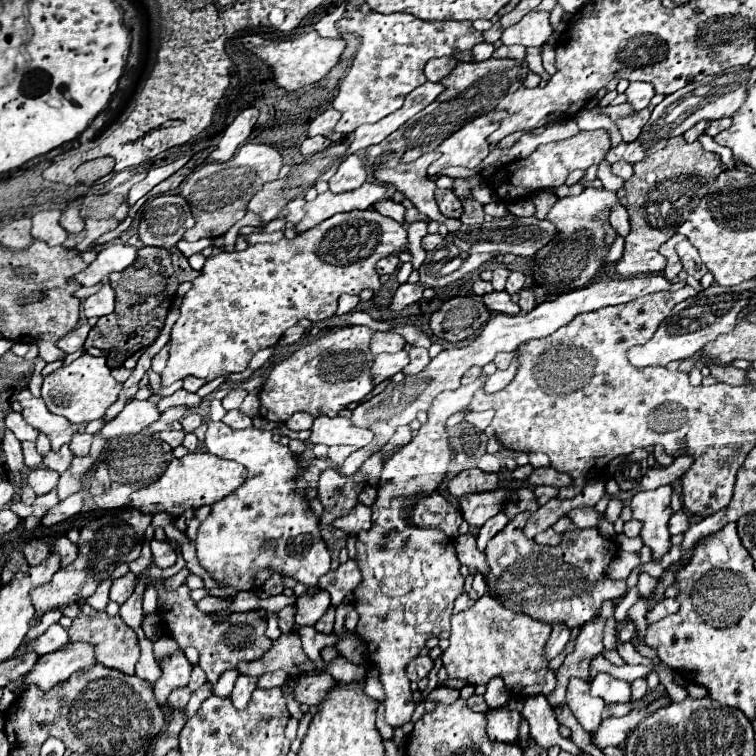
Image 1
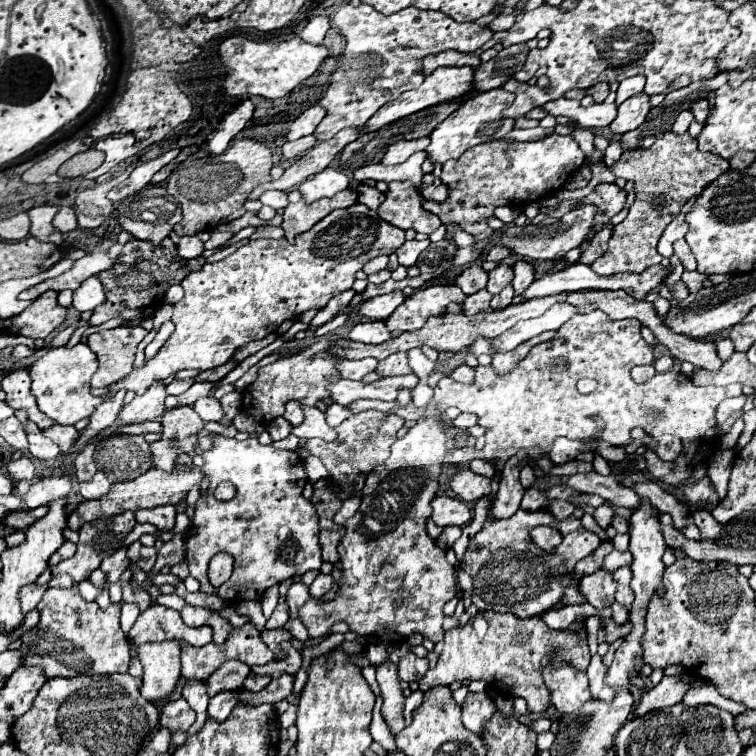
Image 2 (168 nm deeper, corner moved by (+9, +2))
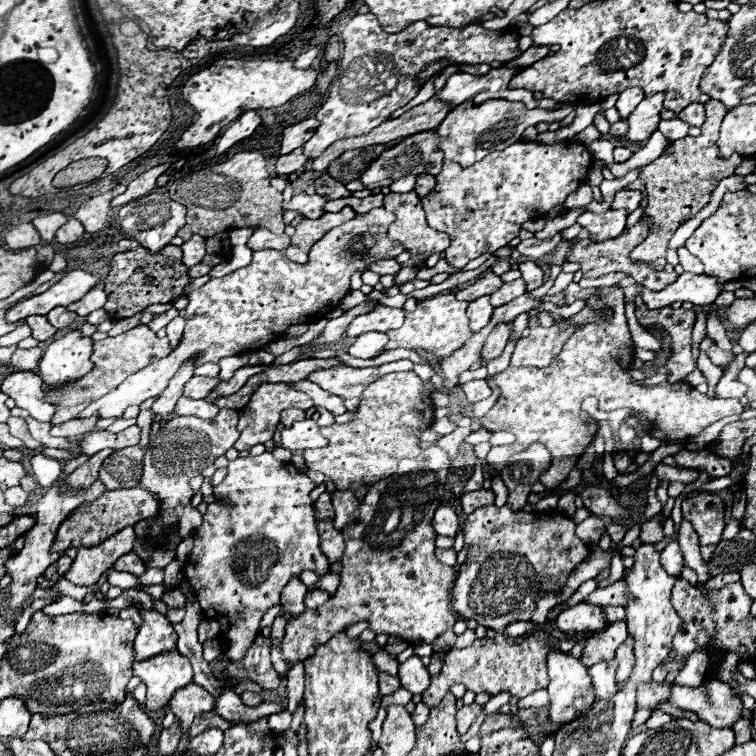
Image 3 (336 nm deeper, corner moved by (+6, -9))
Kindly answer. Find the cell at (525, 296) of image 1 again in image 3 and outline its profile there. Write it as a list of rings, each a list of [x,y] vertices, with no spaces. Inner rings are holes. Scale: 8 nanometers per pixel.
[[[527,260],[527,262],[521,262],[519,264],[519,270],[521,270],[521,278],[525,280],[525,284],[527,284],[527,292],[533,292],[535,288],[539,288],[541,284],[543,284],[543,270],[535,264],[535,262],[531,262],[531,260]]]

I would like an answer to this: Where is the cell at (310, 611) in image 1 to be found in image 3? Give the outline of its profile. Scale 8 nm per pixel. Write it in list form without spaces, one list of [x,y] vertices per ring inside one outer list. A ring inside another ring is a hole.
[[[291,578],[281,592],[281,606],[285,608],[287,616],[299,616],[305,610],[305,594],[307,586],[299,578]]]

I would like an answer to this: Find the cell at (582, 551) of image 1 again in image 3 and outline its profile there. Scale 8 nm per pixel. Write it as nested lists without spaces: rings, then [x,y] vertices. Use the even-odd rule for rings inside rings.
[[[491,504],[491,506],[485,506],[485,508],[477,508],[475,512],[471,512],[469,516],[467,516],[467,520],[465,520],[465,524],[463,524],[463,534],[465,534],[465,542],[469,544],[469,554],[467,554],[467,560],[461,564],[461,570],[459,570],[459,576],[457,576],[457,580],[455,580],[455,586],[453,586],[453,610],[461,616],[461,618],[465,618],[465,620],[477,620],[477,624],[481,624],[481,626],[485,626],[485,628],[491,628],[491,630],[495,630],[495,632],[503,632],[511,622],[519,622],[519,620],[531,620],[531,614],[535,612],[535,602],[537,602],[537,596],[539,596],[539,592],[561,592],[563,590],[563,586],[567,584],[567,578],[573,574],[573,570],[583,562],[583,560],[587,560],[589,558],[589,554],[591,554],[591,550],[589,550],[589,546],[575,534],[575,522],[571,520],[571,518],[567,518],[567,516],[561,516],[559,512],[513,512],[507,504],[505,506],[495,506],[495,504]]]

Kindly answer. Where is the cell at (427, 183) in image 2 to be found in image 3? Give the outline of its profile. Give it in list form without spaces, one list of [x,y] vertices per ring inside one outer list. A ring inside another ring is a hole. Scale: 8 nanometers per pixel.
[[[421,174],[417,178],[417,184],[415,184],[415,192],[419,198],[425,198],[429,192],[433,192],[435,188],[435,178],[433,176],[427,176],[427,174]]]

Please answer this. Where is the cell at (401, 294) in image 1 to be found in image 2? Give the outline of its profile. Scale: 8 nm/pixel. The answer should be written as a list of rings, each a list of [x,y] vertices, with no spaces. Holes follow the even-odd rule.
[[[392,291],[388,295],[378,295],[378,297],[372,297],[372,299],[364,301],[358,309],[358,315],[366,317],[366,319],[384,321],[396,311],[398,305],[402,305],[402,301],[404,301],[402,291]]]

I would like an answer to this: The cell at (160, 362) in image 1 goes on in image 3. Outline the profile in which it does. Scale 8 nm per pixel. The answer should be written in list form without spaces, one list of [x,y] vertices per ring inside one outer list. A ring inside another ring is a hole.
[[[177,316],[175,320],[171,320],[167,324],[167,338],[169,338],[169,344],[171,344],[171,350],[179,344],[181,340],[181,334],[183,334],[183,326],[185,326],[185,320],[183,316]]]

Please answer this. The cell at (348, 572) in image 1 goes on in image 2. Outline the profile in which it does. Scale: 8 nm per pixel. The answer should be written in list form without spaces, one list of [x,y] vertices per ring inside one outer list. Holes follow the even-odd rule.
[[[320,573],[320,575],[314,579],[314,583],[310,585],[310,595],[312,595],[312,597],[316,597],[316,599],[318,599],[318,597],[322,597],[324,593],[328,593],[328,591],[330,591],[332,581],[334,581],[334,579],[332,579],[332,575],[322,575],[322,573]]]

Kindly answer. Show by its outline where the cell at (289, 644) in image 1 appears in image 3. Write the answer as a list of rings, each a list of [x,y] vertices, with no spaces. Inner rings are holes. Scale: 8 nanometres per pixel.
[[[189,684],[189,688],[181,688],[173,694],[173,700],[169,702],[171,712],[179,718],[181,722],[181,734],[187,734],[187,728],[191,726],[193,718],[203,714],[203,712],[211,712],[215,708],[215,696],[211,696],[205,688],[201,688],[199,684]]]

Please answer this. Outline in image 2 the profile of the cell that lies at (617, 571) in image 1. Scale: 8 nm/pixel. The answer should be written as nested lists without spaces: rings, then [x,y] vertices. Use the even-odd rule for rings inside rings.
[[[596,571],[592,575],[584,575],[580,579],[578,591],[582,593],[582,597],[596,609],[604,609],[610,607],[614,603],[614,593],[616,593],[616,585],[612,579],[610,571]]]

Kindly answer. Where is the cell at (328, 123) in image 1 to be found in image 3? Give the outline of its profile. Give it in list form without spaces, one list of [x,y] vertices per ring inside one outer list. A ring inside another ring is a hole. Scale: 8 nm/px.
[[[307,118],[307,120],[301,120],[301,122],[293,124],[293,126],[287,126],[283,130],[281,154],[289,154],[295,148],[303,146],[309,138],[313,138],[313,134],[315,134],[317,128],[319,128],[319,120],[317,118]]]

